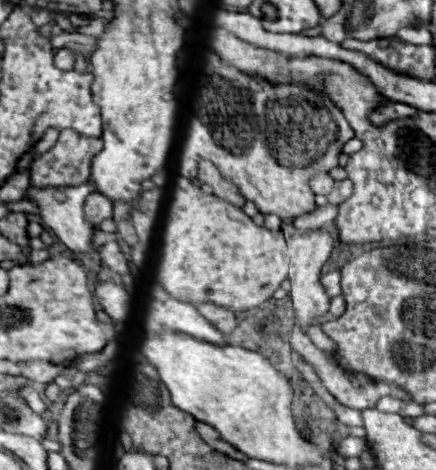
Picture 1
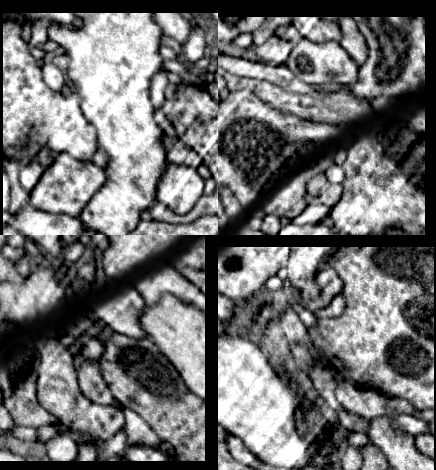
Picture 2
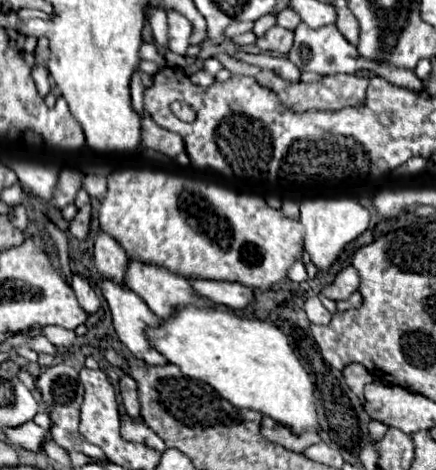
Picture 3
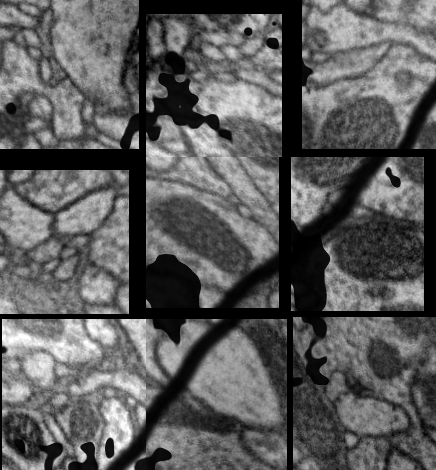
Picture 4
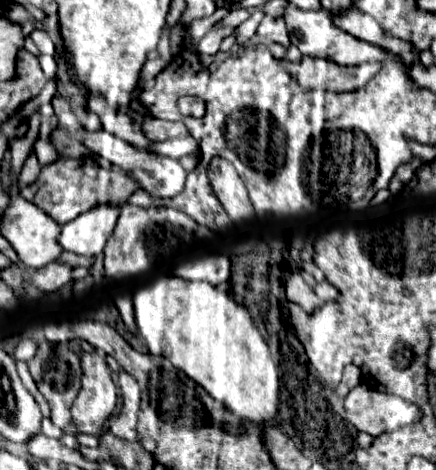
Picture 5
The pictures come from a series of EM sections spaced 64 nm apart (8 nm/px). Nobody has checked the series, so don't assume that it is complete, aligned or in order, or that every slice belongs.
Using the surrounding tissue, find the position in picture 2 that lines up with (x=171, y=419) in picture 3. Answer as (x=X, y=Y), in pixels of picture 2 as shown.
(x=131, y=386)

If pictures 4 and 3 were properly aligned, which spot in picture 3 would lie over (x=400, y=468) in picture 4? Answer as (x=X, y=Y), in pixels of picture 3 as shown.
(x=431, y=464)

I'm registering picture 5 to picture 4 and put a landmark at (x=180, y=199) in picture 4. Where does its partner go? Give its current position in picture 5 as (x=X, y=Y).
(x=185, y=234)

